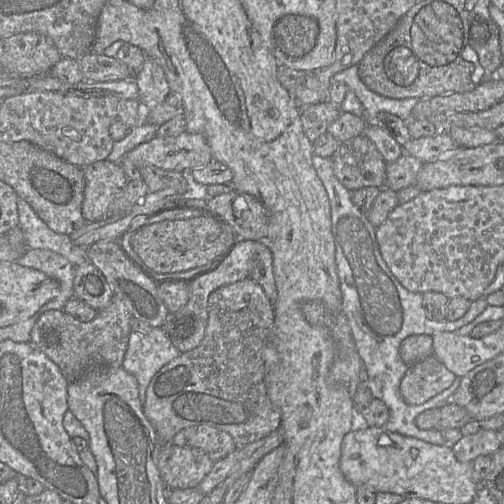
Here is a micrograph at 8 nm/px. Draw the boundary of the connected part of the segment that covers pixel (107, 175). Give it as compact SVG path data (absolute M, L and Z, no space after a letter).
M98 161L82 169L85 179L82 215L86 222L105 219L111 203L128 182L119 163Z

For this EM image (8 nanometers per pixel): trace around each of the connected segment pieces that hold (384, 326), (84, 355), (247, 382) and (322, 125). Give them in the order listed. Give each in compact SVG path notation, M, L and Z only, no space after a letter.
M314 154L312 162L329 197L337 274L342 293L342 312L349 323L347 327L335 327L331 334L336 354L329 370L330 382L345 387L353 400L360 384L359 371L364 366L368 379L363 383L367 383L372 396L383 401L389 409L389 419L384 427L391 432L431 444L453 447L463 437L460 429L421 430L416 426L415 419L426 410L441 408L447 404L459 387L462 377L456 376L450 387L420 405L407 404L400 393L400 382L409 367L399 354L401 342L411 335L429 335L439 329L442 332L443 321L428 319L422 305L423 293L407 290L391 273L376 240L377 227L353 203L351 191L336 178L331 158Z
M115 296L110 305L98 311L97 316L89 322L82 322L64 310L50 310L36 321L29 342L52 360L71 383L92 368L122 366L132 331L132 319L124 301Z
M248 277L243 280L237 281L232 284L224 285L214 290L208 298L208 321L205 330L205 335L201 343L194 349L180 353L179 356L165 364L151 379L146 388L145 401L143 403L143 413L149 422L152 424L156 432L156 441L159 445L167 445L171 443L173 437L180 430L198 426L202 424L208 424L216 427L222 431L227 432L234 439L238 447L245 446L256 440L259 440L273 431L276 431L280 427L281 423L281 411L274 405L268 397L264 375L264 361L262 357L263 349L266 343L271 339L271 331L274 324L275 312L274 305L270 302L265 295L263 288L256 283L252 278Z
M328 100L300 109L303 129L311 142L324 134L341 114L340 106Z

